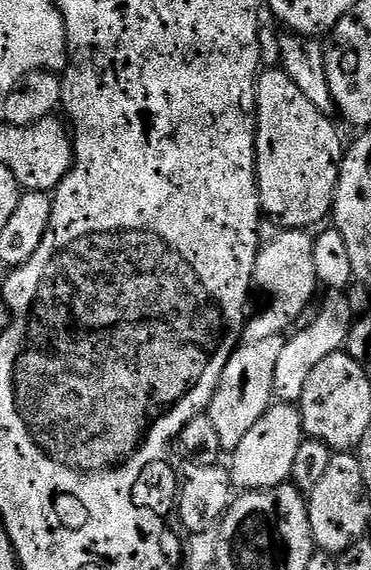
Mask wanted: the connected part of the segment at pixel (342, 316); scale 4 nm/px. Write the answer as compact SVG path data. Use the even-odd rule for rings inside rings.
M330 289L320 298L322 309L318 311L317 318L310 325L302 324L296 330L297 334L286 340L279 359L275 362L275 379L273 380L273 396L281 403L300 402L303 395L303 386L311 371L327 359L327 355L342 352L346 348L349 332L355 324L355 315L351 311L351 303L347 303L347 292L340 289Z

